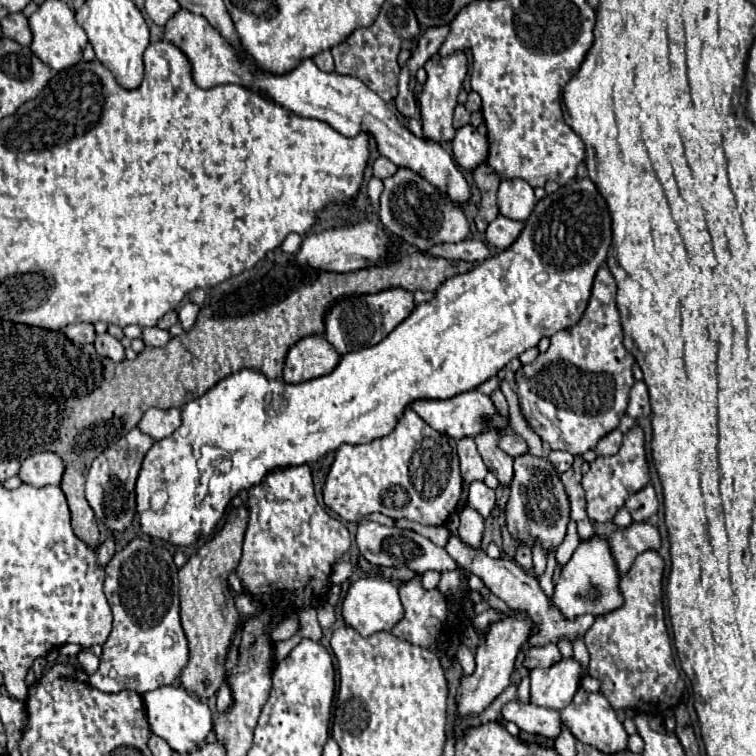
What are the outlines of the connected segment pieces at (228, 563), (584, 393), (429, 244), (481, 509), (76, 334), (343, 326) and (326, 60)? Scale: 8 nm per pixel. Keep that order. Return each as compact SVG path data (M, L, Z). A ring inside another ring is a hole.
M245 506L233 508L229 514L235 514L235 518L229 516L221 532L217 532L203 548L199 548L199 552L195 552L187 560L183 568L179 569L180 618L189 642L189 662L179 674L179 680L189 694L201 698L203 702L215 696L221 684L225 682L223 662L231 638L241 622L241 616L233 604L227 576L239 564L249 514Z
M603 264L597 270L591 300L581 320L551 336L547 352L539 354L531 364L525 364L515 372L519 406L525 412L531 430L535 430L551 450L567 450L573 456L593 450L607 432L619 426L619 420L627 410L629 390L635 382L631 374L635 360L623 346L623 328L615 304L615 290L615 280L607 264Z
M399 168L391 178L385 178L383 184L385 190L381 196L379 218L389 232L415 244L425 254L437 244L457 244L465 240L469 232L465 214L459 208L455 208L451 200L447 200L447 196L443 196L435 186L431 186L419 174L407 168Z
M473 482L469 486L469 500L467 504L477 510L483 518L489 518L491 510L495 508L495 492L487 488L483 482Z
M67 324L63 328L63 334L73 344L91 344L95 340L95 330L91 324Z
M403 288L383 290L371 296L353 296L339 300L327 314L325 320L325 338L333 344L339 354L351 350L361 350L379 344L395 326L399 326L415 310L413 294Z
M329 50L319 52L317 56L313 56L313 62L315 62L323 72L331 72L331 70L333 70L333 58L331 58L331 52L329 52Z

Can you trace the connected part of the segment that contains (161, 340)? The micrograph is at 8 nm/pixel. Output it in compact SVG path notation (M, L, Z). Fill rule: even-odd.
M153 326L153 328L145 328L143 330L143 342L145 342L145 346L163 346L163 344L167 344L169 342L169 332L167 330L159 330L157 326Z

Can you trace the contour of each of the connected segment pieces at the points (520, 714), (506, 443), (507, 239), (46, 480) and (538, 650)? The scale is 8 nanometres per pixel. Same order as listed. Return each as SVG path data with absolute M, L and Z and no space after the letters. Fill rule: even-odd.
M513 700L513 702L503 704L501 718L507 722L515 722L519 726L519 730L525 730L531 734L541 734L547 738L555 738L563 730L557 710L541 708L531 702Z
M501 434L499 438L499 448L503 452L507 452L509 456L521 456L527 452L527 444L519 434Z
M499 214L487 226L485 236L487 236L487 242L493 244L497 250L505 250L519 238L521 232L523 232L523 222L517 222L517 220L511 220L511 218Z
M37 452L21 462L21 480L31 486L61 484L65 472L65 462L55 452Z
M549 642L549 644L543 644L543 646L533 646L525 652L525 662L523 666L533 670L533 668L547 668L551 666L555 660L559 660L561 654L557 650L557 644L555 642Z

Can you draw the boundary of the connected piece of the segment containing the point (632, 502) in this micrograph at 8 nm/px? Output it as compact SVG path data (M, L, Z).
M647 484L639 492L631 494L625 500L625 508L629 510L629 514L633 516L635 522L647 522L653 514L657 514L657 508L659 508L659 502L657 502L653 486Z

